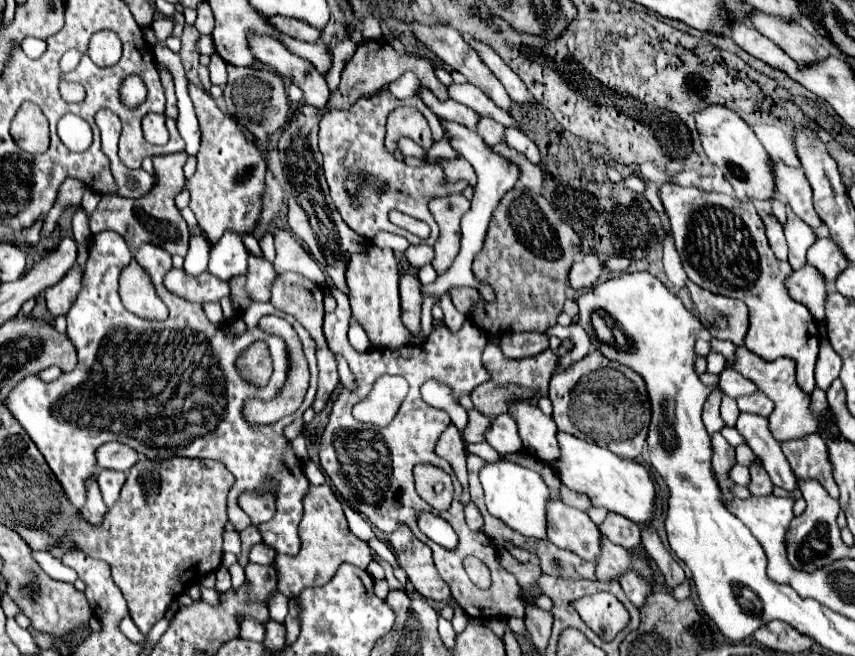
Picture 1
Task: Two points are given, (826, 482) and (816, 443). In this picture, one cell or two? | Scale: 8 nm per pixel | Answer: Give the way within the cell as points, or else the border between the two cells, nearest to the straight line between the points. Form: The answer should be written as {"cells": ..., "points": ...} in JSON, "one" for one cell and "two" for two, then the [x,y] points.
{"cells":"one","points":[[822,462]]}

